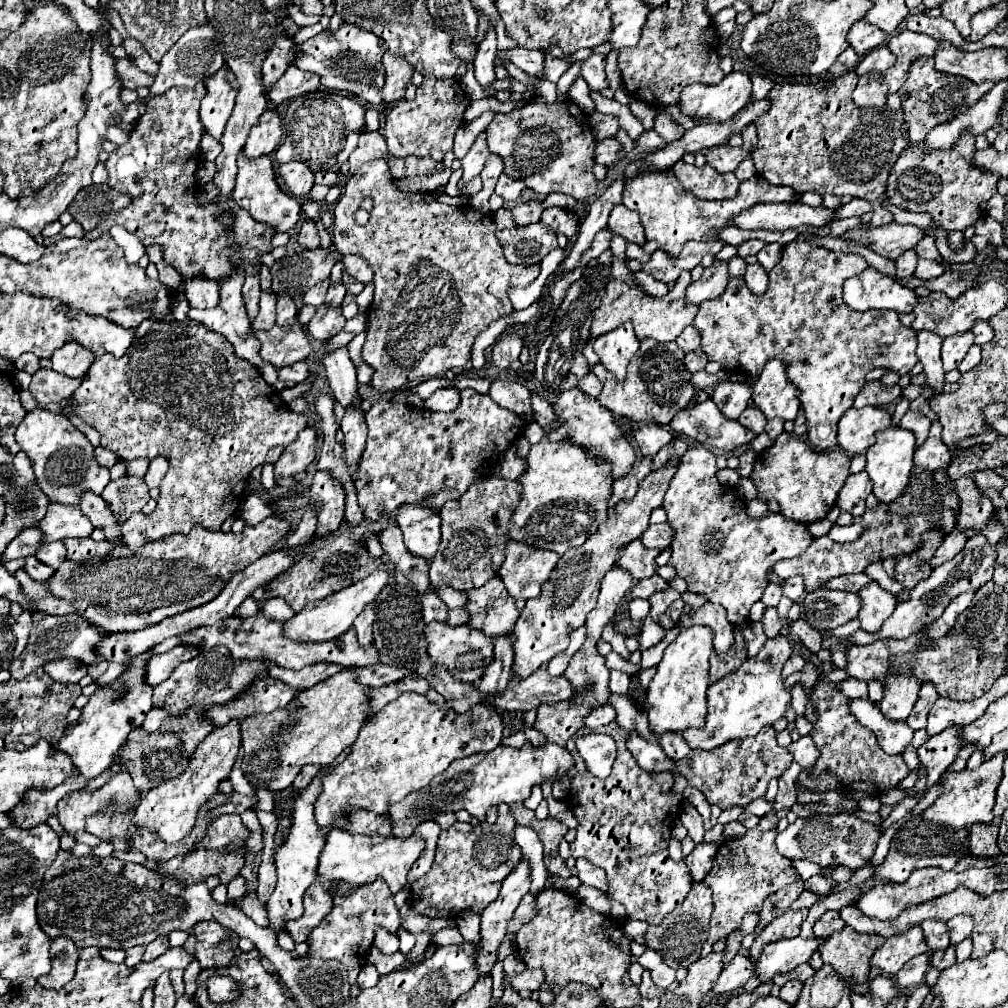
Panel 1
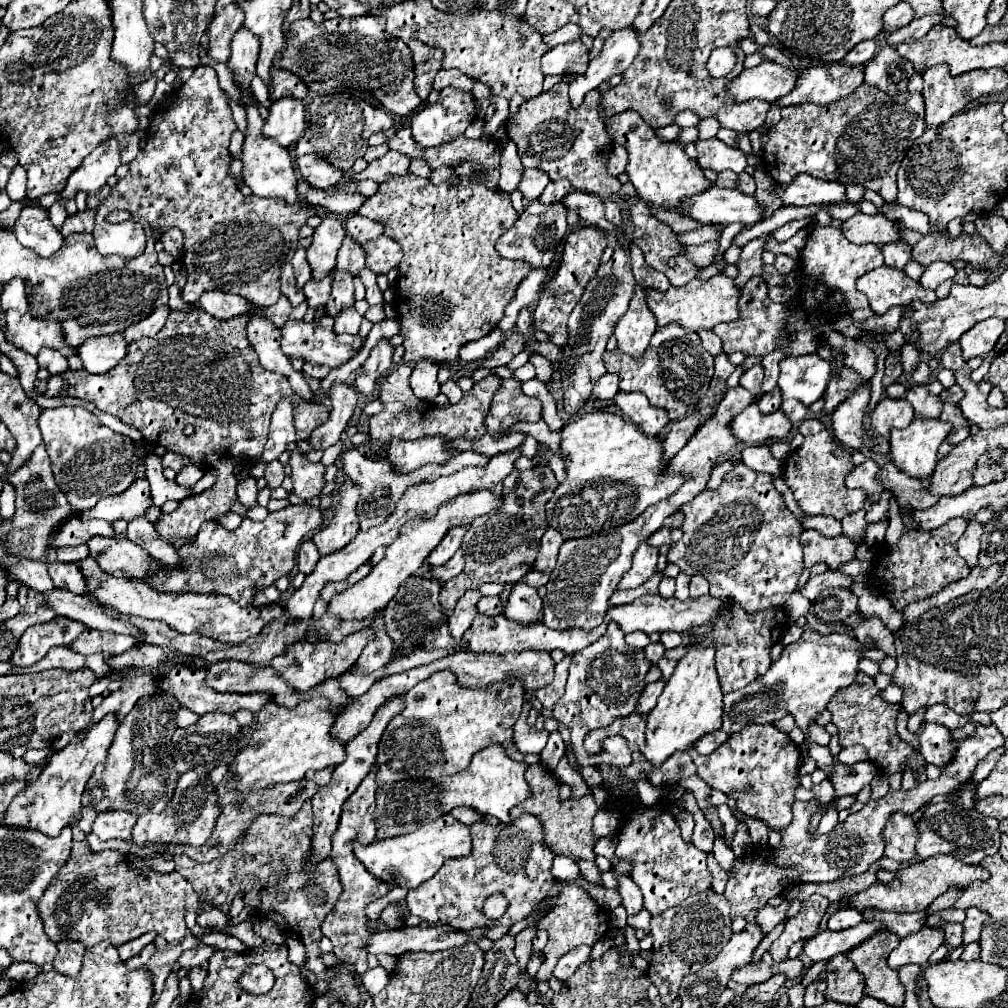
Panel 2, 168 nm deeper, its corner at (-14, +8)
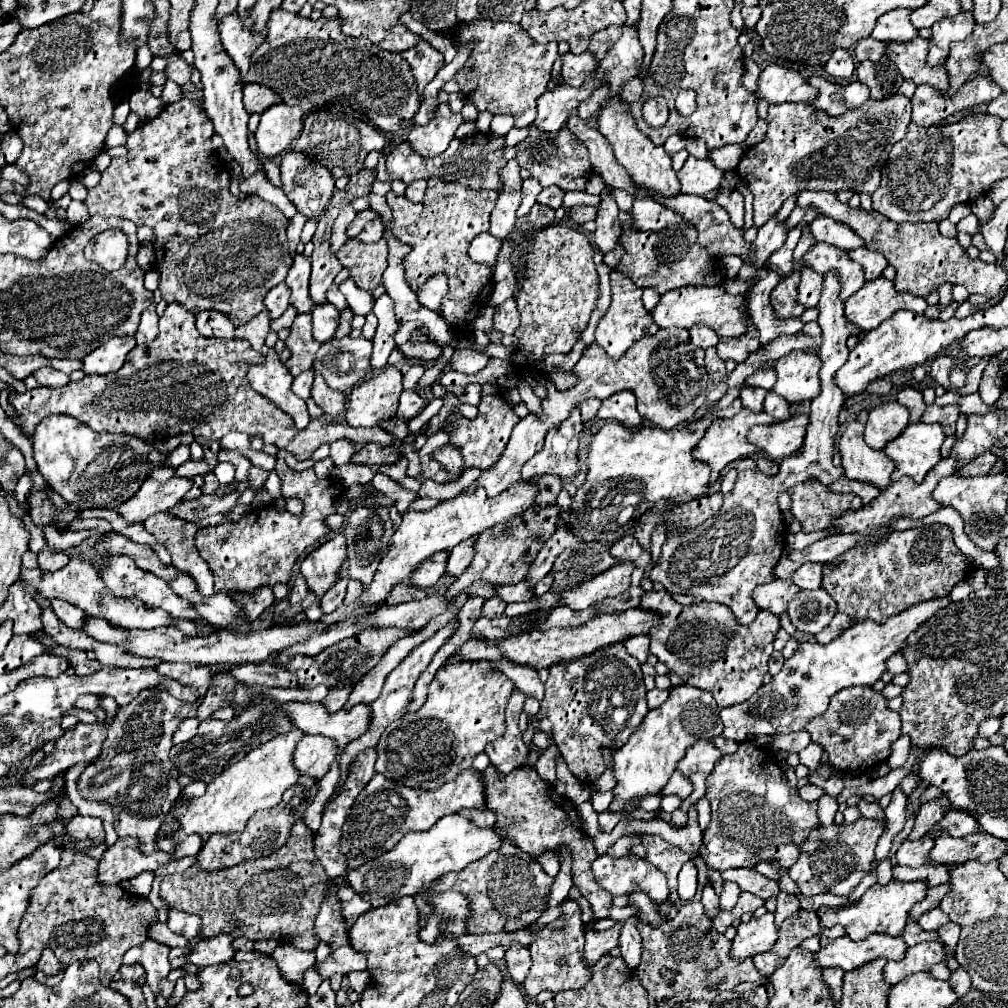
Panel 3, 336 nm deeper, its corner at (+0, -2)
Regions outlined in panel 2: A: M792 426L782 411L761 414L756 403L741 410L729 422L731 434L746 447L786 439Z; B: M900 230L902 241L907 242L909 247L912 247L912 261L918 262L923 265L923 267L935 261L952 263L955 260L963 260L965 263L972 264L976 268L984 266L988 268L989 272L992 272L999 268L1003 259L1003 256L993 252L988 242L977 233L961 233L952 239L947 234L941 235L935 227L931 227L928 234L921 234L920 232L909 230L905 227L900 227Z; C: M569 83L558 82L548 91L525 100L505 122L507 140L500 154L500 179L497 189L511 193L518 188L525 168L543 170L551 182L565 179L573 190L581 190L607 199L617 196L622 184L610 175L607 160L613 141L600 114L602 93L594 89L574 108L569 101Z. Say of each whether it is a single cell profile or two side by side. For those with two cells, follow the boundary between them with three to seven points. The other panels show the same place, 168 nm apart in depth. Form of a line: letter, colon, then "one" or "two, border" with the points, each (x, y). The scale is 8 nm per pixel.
A: one
B: one
C: two, border (507, 139), (516, 146), (517, 154), (525, 167)

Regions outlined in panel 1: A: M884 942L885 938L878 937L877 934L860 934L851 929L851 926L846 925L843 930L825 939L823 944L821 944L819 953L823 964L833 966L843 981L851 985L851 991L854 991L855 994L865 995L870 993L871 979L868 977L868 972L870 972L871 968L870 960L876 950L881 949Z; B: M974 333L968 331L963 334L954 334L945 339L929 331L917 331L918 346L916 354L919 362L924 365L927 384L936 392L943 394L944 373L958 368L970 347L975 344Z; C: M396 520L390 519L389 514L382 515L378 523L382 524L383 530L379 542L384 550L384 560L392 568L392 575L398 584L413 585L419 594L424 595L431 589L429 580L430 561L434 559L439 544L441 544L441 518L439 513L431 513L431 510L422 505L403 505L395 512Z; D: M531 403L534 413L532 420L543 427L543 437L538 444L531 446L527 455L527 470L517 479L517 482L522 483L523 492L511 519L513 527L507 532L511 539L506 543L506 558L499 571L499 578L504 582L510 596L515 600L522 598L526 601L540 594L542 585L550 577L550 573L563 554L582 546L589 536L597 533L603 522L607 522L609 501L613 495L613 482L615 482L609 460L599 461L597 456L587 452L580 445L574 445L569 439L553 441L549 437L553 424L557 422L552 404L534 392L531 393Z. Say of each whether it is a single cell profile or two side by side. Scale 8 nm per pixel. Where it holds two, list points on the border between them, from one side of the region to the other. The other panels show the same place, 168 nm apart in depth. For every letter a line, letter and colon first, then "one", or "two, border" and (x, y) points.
A: one
B: two, border (943, 339), (940, 347), (940, 359), (945, 371)
C: two, border (395, 520), (402, 534), (405, 547), (415, 556), (429, 561)
D: two, border (511, 539), (523, 541), (536, 547), (550, 549), (560, 556)

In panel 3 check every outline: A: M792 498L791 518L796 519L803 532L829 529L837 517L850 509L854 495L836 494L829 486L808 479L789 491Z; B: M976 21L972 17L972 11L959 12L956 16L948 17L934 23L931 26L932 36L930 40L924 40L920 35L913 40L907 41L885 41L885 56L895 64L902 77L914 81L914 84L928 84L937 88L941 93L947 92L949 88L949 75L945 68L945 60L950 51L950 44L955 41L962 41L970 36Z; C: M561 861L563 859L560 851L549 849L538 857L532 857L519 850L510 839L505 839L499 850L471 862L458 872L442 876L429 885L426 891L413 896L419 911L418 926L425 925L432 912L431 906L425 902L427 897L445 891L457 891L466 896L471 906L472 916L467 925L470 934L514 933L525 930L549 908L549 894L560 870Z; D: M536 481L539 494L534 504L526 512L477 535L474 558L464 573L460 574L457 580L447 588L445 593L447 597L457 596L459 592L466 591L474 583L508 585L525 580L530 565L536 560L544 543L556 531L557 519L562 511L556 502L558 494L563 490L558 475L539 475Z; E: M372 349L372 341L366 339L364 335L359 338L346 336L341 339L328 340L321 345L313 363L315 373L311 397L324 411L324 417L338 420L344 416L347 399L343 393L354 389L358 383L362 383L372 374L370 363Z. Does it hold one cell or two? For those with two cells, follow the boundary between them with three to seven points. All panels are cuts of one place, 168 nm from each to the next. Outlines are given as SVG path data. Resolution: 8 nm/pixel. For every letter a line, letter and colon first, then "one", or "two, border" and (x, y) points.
A: one
B: two, border (929, 40), (925, 61), (933, 66), (943, 64)
C: two, border (535, 857), (539, 865), (554, 877)
D: one
E: two, border (315, 371), (332, 387), (343, 392)

